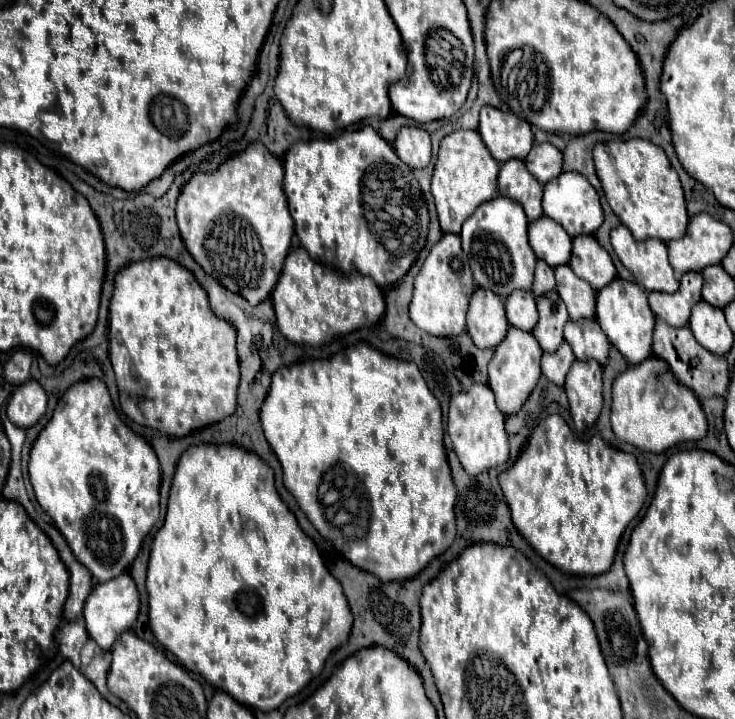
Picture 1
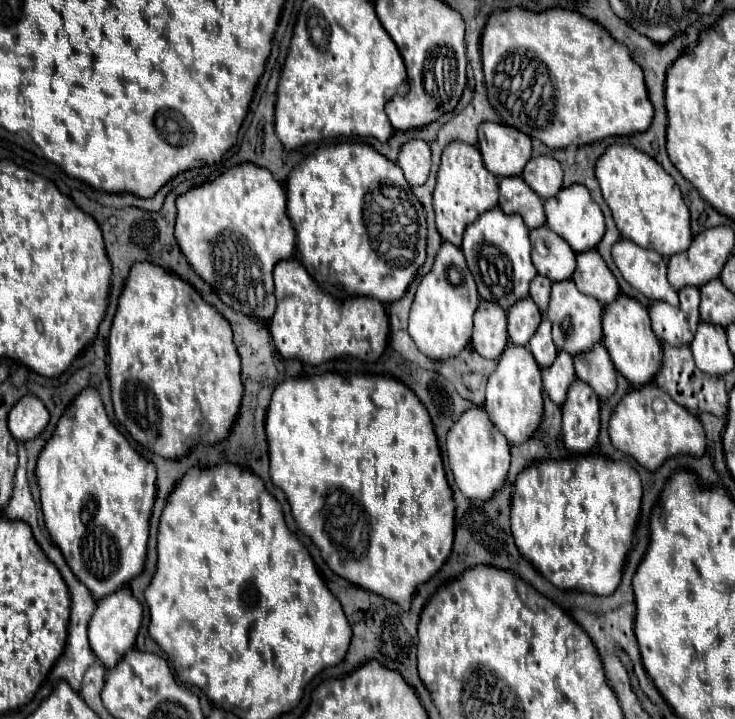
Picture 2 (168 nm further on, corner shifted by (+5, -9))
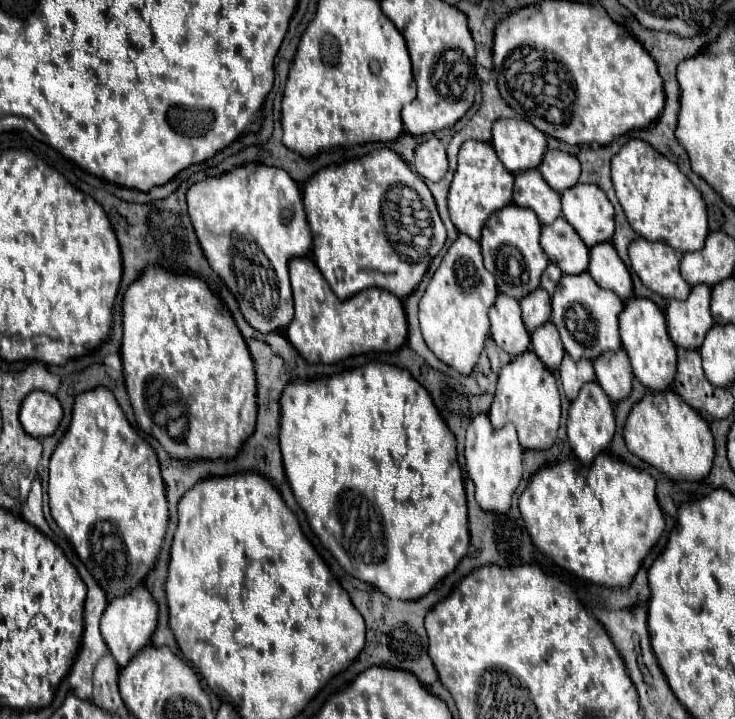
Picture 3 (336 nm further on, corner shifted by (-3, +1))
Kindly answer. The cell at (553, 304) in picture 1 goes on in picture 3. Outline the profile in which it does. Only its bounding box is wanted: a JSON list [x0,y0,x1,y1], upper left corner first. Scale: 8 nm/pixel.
[532,321,564,371]

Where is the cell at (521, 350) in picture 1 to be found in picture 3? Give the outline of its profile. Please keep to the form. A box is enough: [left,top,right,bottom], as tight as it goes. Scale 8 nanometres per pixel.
[488,351,560,449]

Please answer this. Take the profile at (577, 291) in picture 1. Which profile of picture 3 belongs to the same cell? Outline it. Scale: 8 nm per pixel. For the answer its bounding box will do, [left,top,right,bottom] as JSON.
[552,273,624,359]

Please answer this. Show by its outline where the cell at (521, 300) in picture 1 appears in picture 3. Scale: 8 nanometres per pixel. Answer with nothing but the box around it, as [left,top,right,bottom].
[522,289,550,331]

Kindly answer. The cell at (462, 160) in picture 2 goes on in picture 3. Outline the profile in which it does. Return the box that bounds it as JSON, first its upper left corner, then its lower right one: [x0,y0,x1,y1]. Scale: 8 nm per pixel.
[448,139,514,241]

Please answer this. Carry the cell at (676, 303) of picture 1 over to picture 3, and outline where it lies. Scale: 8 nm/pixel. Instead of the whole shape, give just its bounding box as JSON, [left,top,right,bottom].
[666,285,714,349]

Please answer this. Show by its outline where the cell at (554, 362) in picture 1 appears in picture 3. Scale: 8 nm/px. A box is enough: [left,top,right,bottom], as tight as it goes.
[560,353,596,399]

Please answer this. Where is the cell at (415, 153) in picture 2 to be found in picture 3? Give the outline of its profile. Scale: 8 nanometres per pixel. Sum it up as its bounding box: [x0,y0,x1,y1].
[414,137,448,181]

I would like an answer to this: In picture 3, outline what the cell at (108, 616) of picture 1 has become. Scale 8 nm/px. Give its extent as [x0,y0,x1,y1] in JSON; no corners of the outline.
[100,585,158,667]

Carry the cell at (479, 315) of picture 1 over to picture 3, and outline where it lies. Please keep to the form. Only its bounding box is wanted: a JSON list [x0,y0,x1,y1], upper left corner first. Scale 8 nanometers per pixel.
[490,295,530,357]

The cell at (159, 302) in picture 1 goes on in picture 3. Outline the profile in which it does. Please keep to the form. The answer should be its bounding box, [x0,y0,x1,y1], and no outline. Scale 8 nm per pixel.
[122,265,256,459]

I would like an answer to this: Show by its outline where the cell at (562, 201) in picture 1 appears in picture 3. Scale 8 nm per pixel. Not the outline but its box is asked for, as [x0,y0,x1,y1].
[562,183,614,247]

